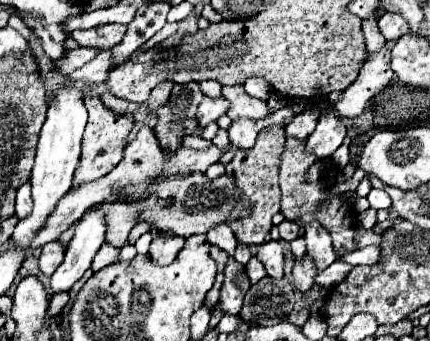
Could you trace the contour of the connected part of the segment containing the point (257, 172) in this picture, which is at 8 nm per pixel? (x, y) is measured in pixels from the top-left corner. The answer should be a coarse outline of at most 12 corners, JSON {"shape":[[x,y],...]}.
{"shape":[[285,126],[233,156],[237,244],[263,244],[279,212]]}

